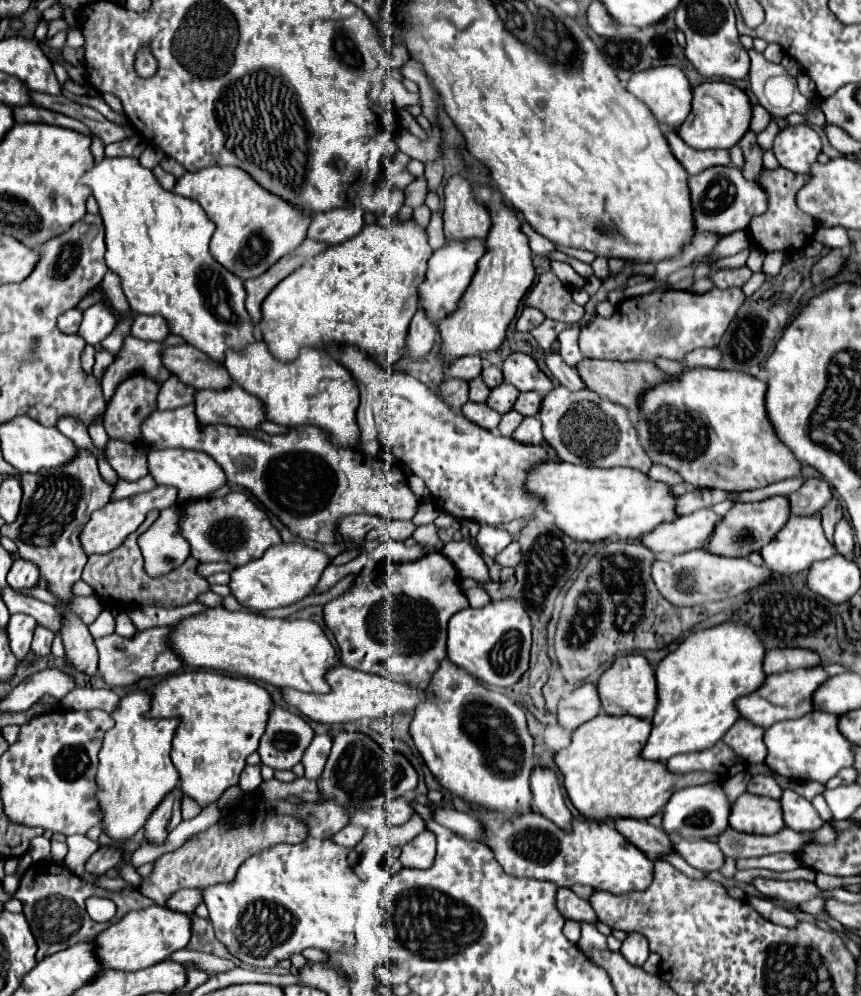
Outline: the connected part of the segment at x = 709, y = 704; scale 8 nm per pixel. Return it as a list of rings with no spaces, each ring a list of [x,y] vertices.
[[[729,620],[719,626],[691,632],[657,666],[659,704],[653,716],[653,730],[643,748],[643,758],[667,762],[675,754],[711,748],[735,724],[739,712],[735,700],[755,692],[765,682],[765,648],[755,628],[743,620]]]

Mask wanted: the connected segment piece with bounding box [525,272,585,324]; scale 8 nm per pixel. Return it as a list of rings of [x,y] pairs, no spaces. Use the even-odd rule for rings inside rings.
[[[547,272],[541,274],[539,282],[529,290],[525,304],[541,310],[551,320],[575,324],[583,318],[585,310],[583,306],[573,302],[571,294],[573,294],[571,286],[563,284],[553,272]]]

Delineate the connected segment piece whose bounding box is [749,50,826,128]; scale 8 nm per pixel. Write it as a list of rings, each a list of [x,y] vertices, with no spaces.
[[[749,50],[749,56],[751,56],[751,72],[749,72],[749,80],[751,80],[751,90],[753,94],[757,96],[759,104],[771,114],[771,116],[777,116],[777,118],[783,118],[783,116],[789,116],[793,112],[801,112],[807,116],[807,122],[811,124],[817,124],[819,127],[824,127],[826,118],[821,109],[811,108],[809,106],[809,100],[797,90],[797,82],[795,82],[795,76],[791,76],[781,64],[773,64],[769,60],[765,60],[763,54],[755,52],[755,50]]]

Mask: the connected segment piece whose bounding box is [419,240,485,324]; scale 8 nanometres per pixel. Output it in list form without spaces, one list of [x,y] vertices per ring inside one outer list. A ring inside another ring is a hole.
[[[451,240],[443,248],[431,254],[427,278],[419,288],[419,298],[421,298],[423,310],[427,312],[427,316],[431,316],[435,324],[439,324],[443,316],[449,316],[453,308],[457,308],[457,302],[467,290],[477,270],[477,262],[483,254],[485,254],[485,240]]]

